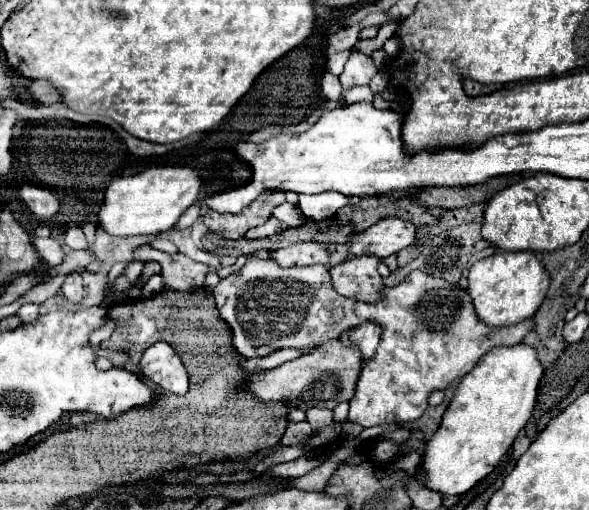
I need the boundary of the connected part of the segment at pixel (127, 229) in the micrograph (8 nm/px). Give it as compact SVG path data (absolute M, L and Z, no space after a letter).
M168 165L168 167L150 167L132 177L120 177L110 183L106 189L104 205L98 213L100 227L110 235L128 237L128 235L154 235L168 231L176 225L180 215L196 201L202 179L196 169Z

